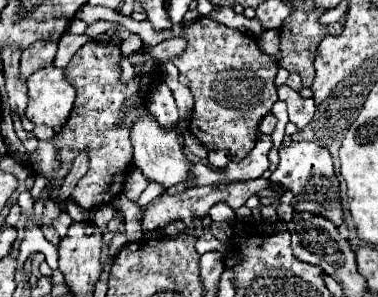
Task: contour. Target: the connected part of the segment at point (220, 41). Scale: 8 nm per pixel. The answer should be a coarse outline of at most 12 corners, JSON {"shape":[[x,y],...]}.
{"shape":[[208,17],[178,23],[190,131],[242,161],[278,101],[278,61]]}

